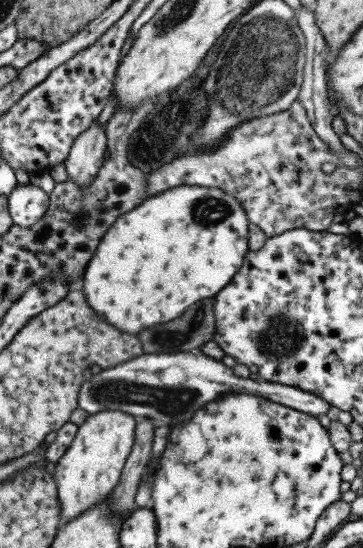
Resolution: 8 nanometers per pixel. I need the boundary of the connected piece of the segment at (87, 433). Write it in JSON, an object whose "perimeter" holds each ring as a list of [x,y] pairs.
{"perimeter":[[[100,410],[89,415],[78,427],[74,438],[54,468],[61,524],[72,521],[92,504],[105,500],[119,482],[119,475],[134,441],[137,419],[122,410]]]}

